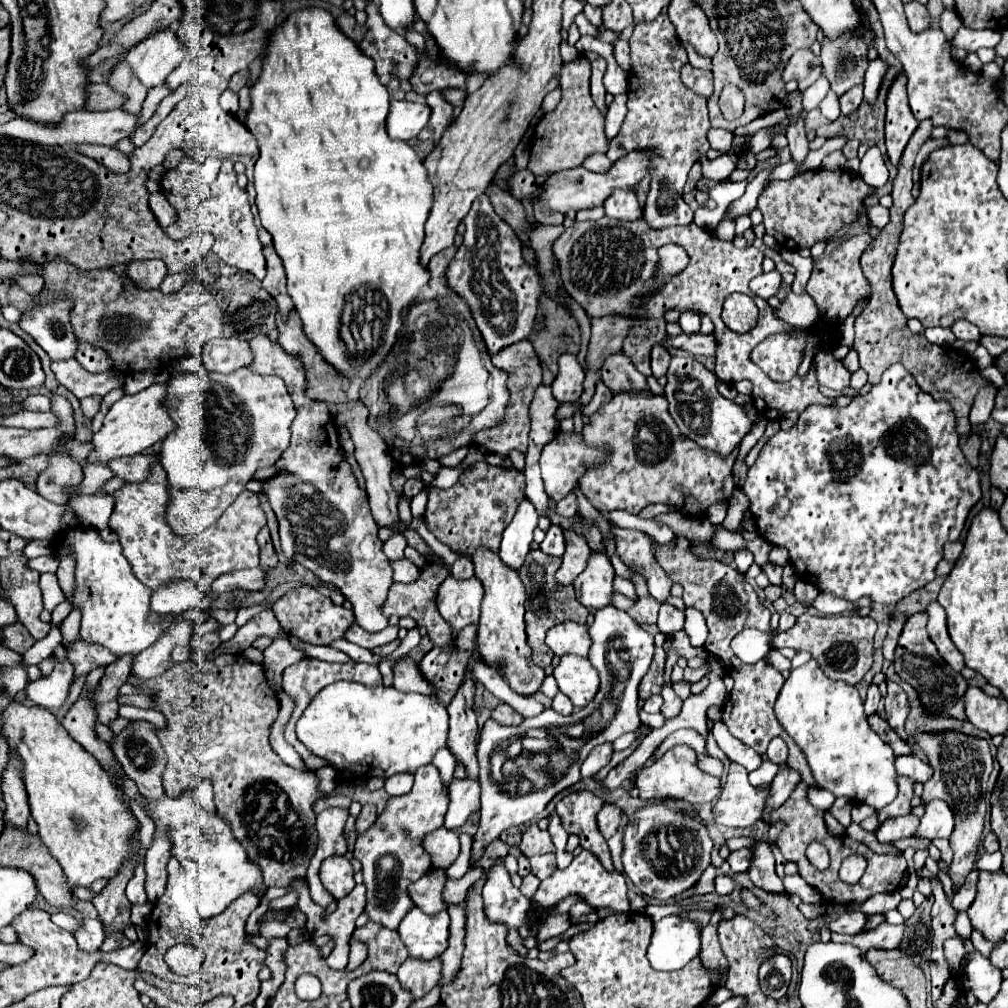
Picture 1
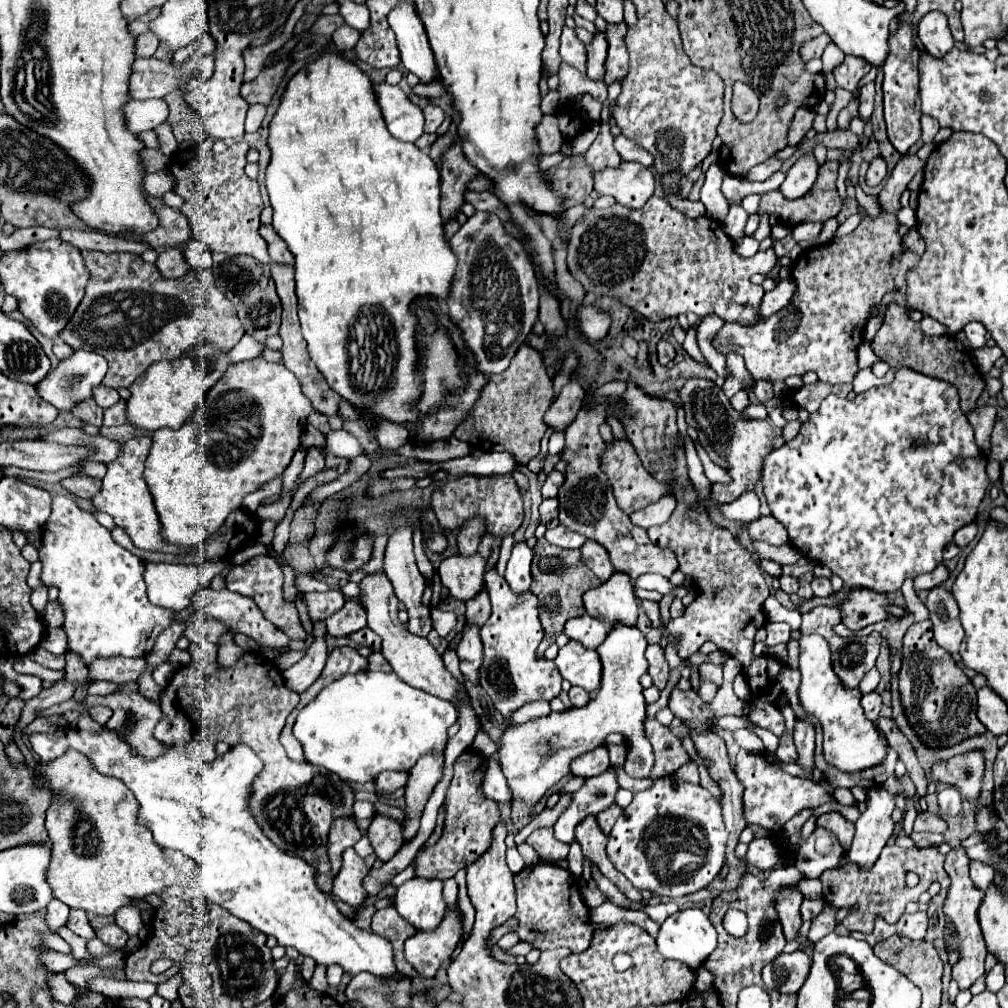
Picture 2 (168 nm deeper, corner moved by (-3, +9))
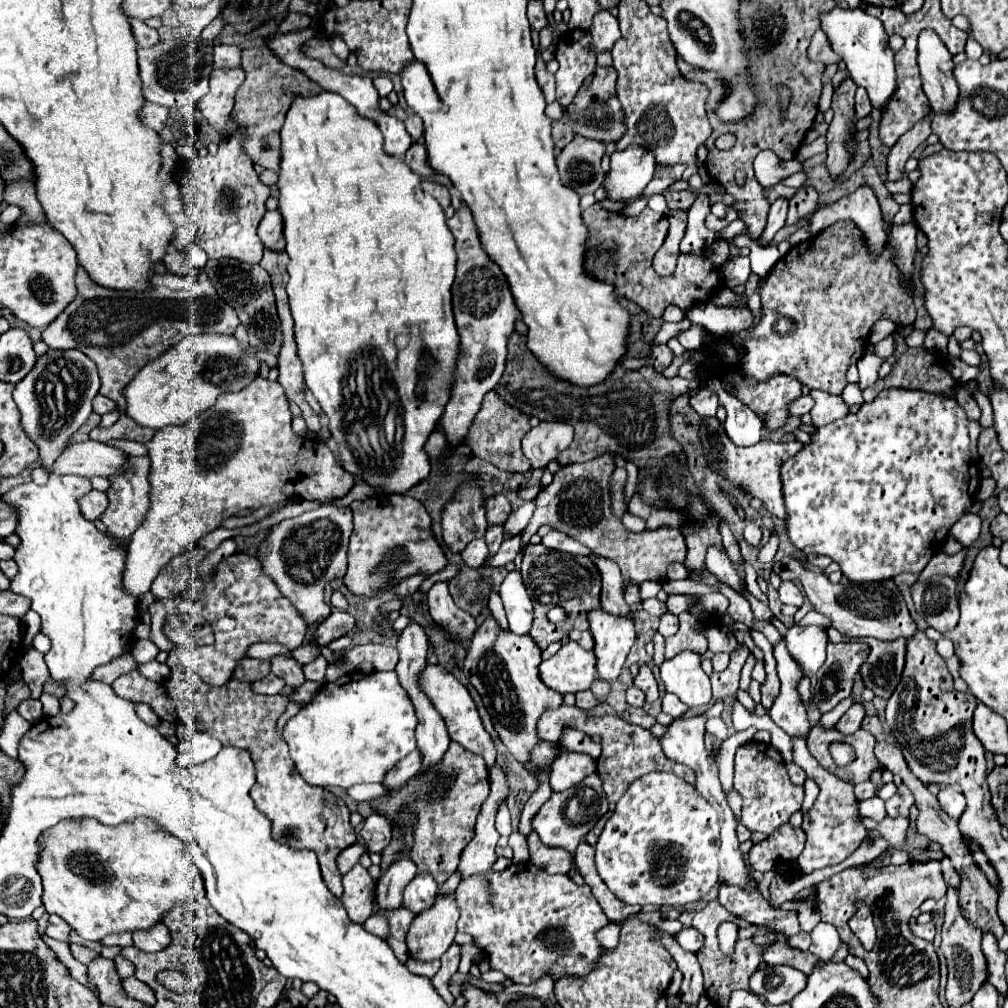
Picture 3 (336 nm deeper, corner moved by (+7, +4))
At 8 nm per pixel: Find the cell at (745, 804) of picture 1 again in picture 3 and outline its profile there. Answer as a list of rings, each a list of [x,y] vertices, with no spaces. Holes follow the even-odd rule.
[[[757,741],[741,745],[735,753],[735,789],[743,795],[741,823],[749,831],[759,831],[765,835],[771,835],[779,829],[779,825],[785,825],[803,803],[803,787],[791,783],[783,757],[771,745]]]

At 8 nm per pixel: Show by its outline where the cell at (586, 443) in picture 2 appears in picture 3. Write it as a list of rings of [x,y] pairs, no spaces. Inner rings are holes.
[[[599,455],[591,461],[579,465],[561,465],[555,473],[551,485],[543,487],[537,497],[537,509],[527,525],[527,533],[523,533],[523,545],[529,543],[529,537],[537,531],[539,525],[549,525],[561,533],[567,533],[571,539],[589,547],[591,553],[599,557],[607,557],[615,561],[621,569],[623,583],[641,583],[647,579],[665,581],[667,579],[667,565],[669,563],[683,563],[687,547],[685,537],[679,529],[661,527],[655,531],[641,531],[631,533],[623,527],[623,523],[613,517],[611,513],[611,499],[609,499],[609,475],[613,473],[613,455]]]

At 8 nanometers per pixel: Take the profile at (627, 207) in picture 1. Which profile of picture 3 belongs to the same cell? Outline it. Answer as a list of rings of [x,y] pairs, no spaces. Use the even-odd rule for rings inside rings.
[[[631,145],[623,151],[611,153],[611,169],[603,179],[607,199],[631,205],[643,197],[647,183],[653,179],[655,157],[651,151]]]

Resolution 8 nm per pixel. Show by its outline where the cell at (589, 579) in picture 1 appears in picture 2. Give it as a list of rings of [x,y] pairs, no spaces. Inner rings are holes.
[[[615,572],[609,582],[585,592],[583,602],[585,612],[601,620],[609,630],[613,630],[617,624],[637,626],[637,596],[633,592],[633,584],[629,584],[629,578],[623,574]]]

